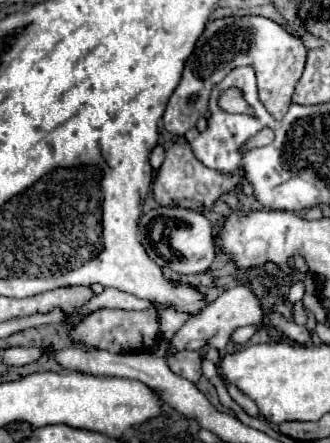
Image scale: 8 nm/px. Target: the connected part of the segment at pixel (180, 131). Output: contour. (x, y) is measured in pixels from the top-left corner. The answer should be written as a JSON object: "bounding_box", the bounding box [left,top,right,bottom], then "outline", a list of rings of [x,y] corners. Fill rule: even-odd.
{"bounding_box":[163,16,307,136],"outline":[[[245,16],[211,20],[185,64],[185,72],[177,90],[169,98],[163,114],[163,126],[175,136],[183,136],[187,130],[195,128],[199,114],[207,116],[207,98],[211,94],[211,88],[239,66],[251,66],[255,70],[261,102],[275,118],[281,118],[291,104],[295,84],[305,68],[305,58],[307,48],[303,46],[303,42],[285,32],[277,22],[269,18]]]}

